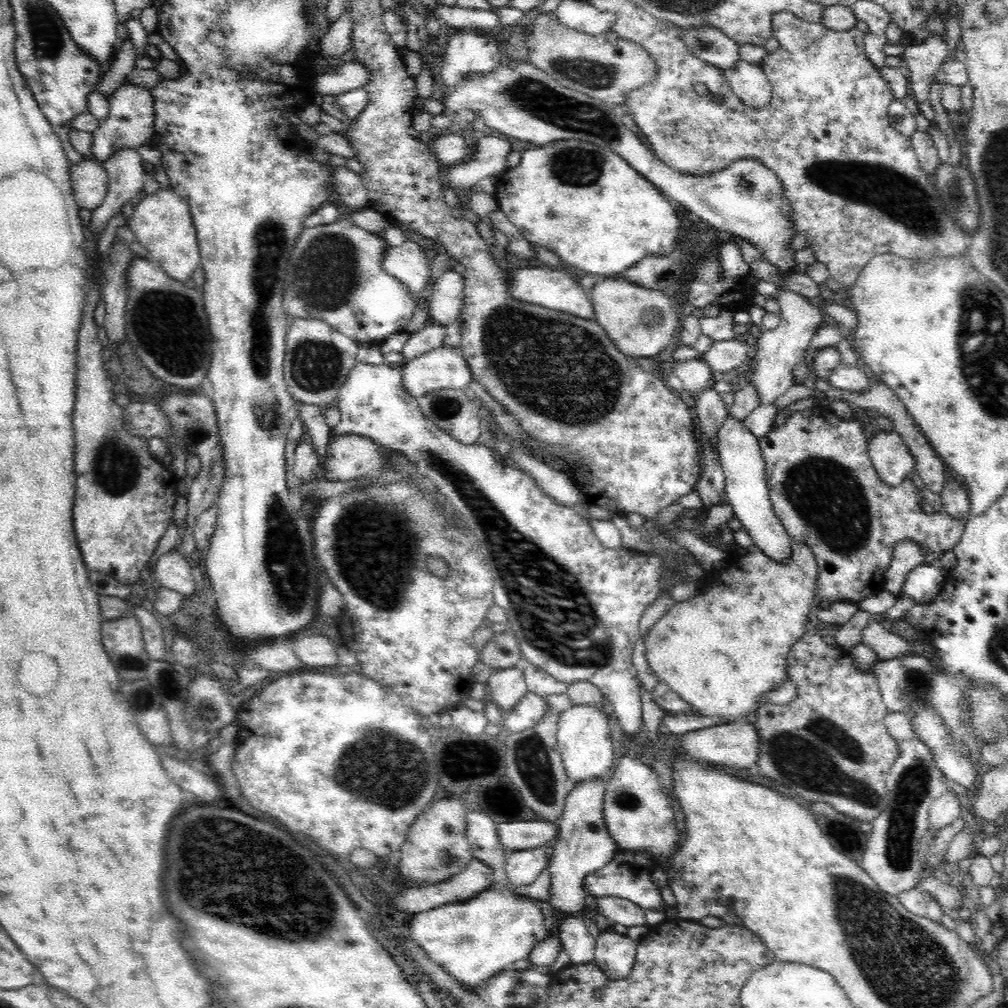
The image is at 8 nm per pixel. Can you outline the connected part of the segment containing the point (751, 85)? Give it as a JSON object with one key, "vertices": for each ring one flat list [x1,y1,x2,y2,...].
{"vertices":[[740,59,728,72,728,83,743,108,768,106,772,100,772,85,761,65]]}

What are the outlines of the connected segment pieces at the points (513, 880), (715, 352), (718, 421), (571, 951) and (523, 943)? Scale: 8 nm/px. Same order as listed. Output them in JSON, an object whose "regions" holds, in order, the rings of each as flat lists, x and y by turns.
{"regions":[[[543,848,518,850,508,855,505,866,510,884,526,885,536,882,536,878,549,865,549,858]],[[740,340,714,341,704,354,703,360,716,373,726,374,730,370,742,370,746,363,747,344]],[[710,386,702,391,701,396,695,400,695,405,696,414,700,420,700,430,706,439,710,439,716,454,719,454,718,430,729,414,726,404,722,401,720,393]],[[567,915,559,919,558,935,560,942,570,957,572,964,592,963,595,951,595,938,588,931,589,922,580,915]],[[493,886,480,891,468,900,452,902,418,913,412,916,410,922,411,939,432,961,450,973,458,982,475,990,480,990,488,978,504,970,509,964,527,958,532,949,549,934,544,925,544,912,537,903,522,897,514,897,514,894,505,894,503,891,493,889]]]}

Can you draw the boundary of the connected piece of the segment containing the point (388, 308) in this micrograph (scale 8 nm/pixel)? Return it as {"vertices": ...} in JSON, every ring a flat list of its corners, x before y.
{"vertices":[[351,219,320,226,303,226,292,249,283,279,283,308,287,315,320,320,356,343,382,344,391,334,405,331,419,302,404,283,382,268,388,250,384,237,356,226]]}

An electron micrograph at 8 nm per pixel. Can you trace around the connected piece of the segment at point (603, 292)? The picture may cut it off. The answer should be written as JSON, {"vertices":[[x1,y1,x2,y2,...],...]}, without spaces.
{"vertices":[[618,274,598,282,593,288,591,302,596,312,596,323,606,331,618,351,630,359,636,361,637,358,656,356,677,336,679,322,676,310,664,291,638,286]]}

